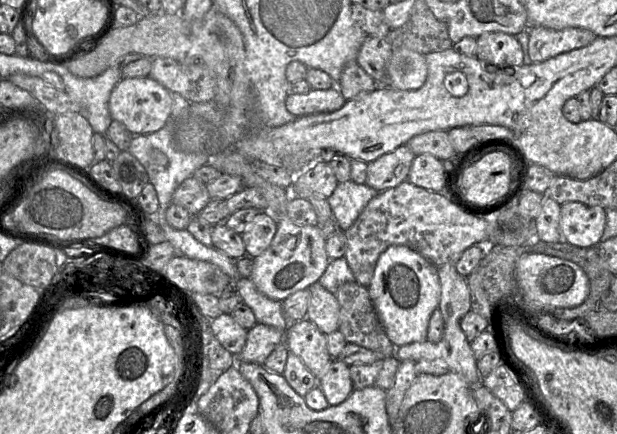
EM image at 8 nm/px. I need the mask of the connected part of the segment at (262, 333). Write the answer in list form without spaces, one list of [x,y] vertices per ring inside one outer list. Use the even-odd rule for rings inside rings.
[[[256,323],[247,331],[246,343],[237,356],[237,362],[245,361],[263,365],[276,347],[285,344],[285,332],[265,324]]]

